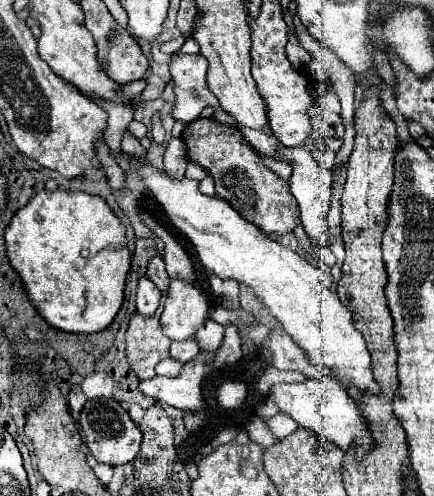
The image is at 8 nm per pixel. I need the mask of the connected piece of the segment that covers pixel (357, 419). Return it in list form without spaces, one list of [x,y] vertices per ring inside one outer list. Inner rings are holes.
[[[329,377],[329,379],[307,379],[307,381],[297,383],[297,385],[287,385],[287,383],[273,385],[271,387],[271,399],[279,405],[281,411],[289,413],[301,427],[311,429],[313,433],[333,441],[343,451],[347,451],[349,445],[355,443],[357,455],[363,457],[373,447],[371,433],[367,431],[367,425],[365,425],[363,417],[359,415],[359,407],[347,395],[345,387],[339,381],[335,381],[333,377]]]

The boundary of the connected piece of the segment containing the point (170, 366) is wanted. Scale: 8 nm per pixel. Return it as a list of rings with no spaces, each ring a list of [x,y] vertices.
[[[163,359],[159,365],[157,365],[157,375],[177,375],[179,373],[179,369],[183,367],[183,363],[177,363],[177,361],[173,361],[173,359]]]

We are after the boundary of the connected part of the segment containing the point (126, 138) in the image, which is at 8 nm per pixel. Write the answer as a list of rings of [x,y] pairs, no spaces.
[[[127,133],[127,135],[123,135],[121,149],[123,149],[123,153],[127,153],[129,157],[133,157],[133,159],[139,159],[139,161],[143,161],[143,159],[145,159],[145,153],[147,153],[147,151],[141,147],[139,139],[131,137],[129,133]]]

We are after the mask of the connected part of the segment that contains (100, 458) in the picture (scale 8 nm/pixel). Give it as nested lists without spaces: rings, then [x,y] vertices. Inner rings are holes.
[[[115,399],[87,401],[87,405],[83,407],[83,411],[79,415],[79,425],[85,433],[87,447],[93,453],[93,457],[97,459],[97,463],[107,463],[107,465],[113,465],[113,467],[115,465],[125,465],[125,463],[133,461],[137,457],[139,449],[141,449],[143,433],[129,419],[129,413]]]

